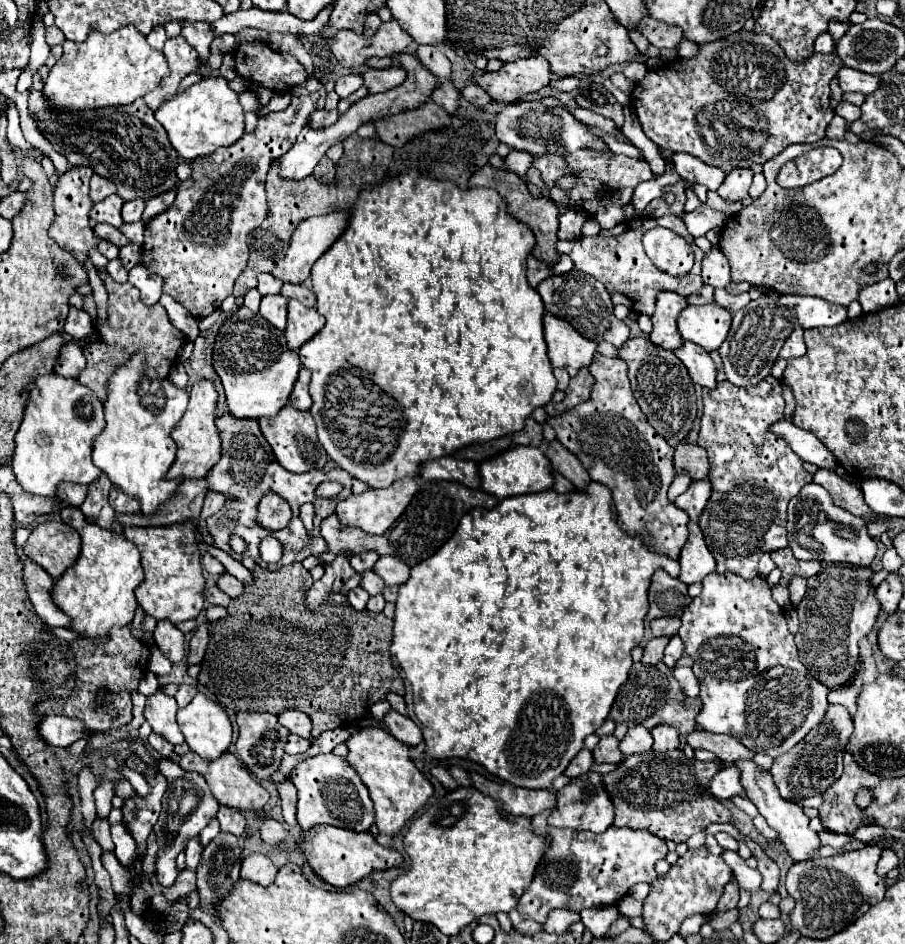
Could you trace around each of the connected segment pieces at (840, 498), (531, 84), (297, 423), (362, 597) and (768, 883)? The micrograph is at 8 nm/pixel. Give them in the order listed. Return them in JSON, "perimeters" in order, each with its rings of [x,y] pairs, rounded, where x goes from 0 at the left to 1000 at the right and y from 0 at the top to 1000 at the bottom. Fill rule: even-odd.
{"perimeters":[[[[905,497],[898,505],[901,512],[909,514],[918,524],[920,531],[936,539],[938,543],[951,548],[956,554],[960,552],[971,552],[969,546],[958,537],[958,533],[954,531],[954,520],[943,512],[943,505],[927,505],[923,499],[914,499],[914,497]]],[[[589,58],[582,63],[571,63],[567,67],[558,67],[547,77],[534,77],[518,82],[520,88],[529,90],[540,99],[540,103],[549,109],[567,109],[585,99],[593,99],[607,88],[609,73],[604,63]]],[[[315,429],[304,442],[288,442],[286,452],[299,471],[306,488],[310,495],[315,495],[322,501],[339,501],[344,497],[355,497],[361,490],[361,480],[357,478],[350,459],[348,448],[344,442],[344,435],[328,435],[322,429]]],[[[399,622],[388,624],[388,626],[383,628],[383,632],[386,632],[386,639],[390,641],[390,645],[394,645],[394,647],[401,647],[403,641],[406,641],[406,635],[408,635],[406,626],[401,626]]],[[[823,887],[821,893],[830,899],[832,908],[836,910],[836,921],[839,921],[839,925],[843,927],[843,938],[841,938],[841,942],[845,942],[845,944],[850,944],[850,946],[856,946],[856,942],[859,942],[859,938],[861,938],[861,918],[859,918],[859,914],[852,912],[834,891],[830,891],[830,889]]]]}

